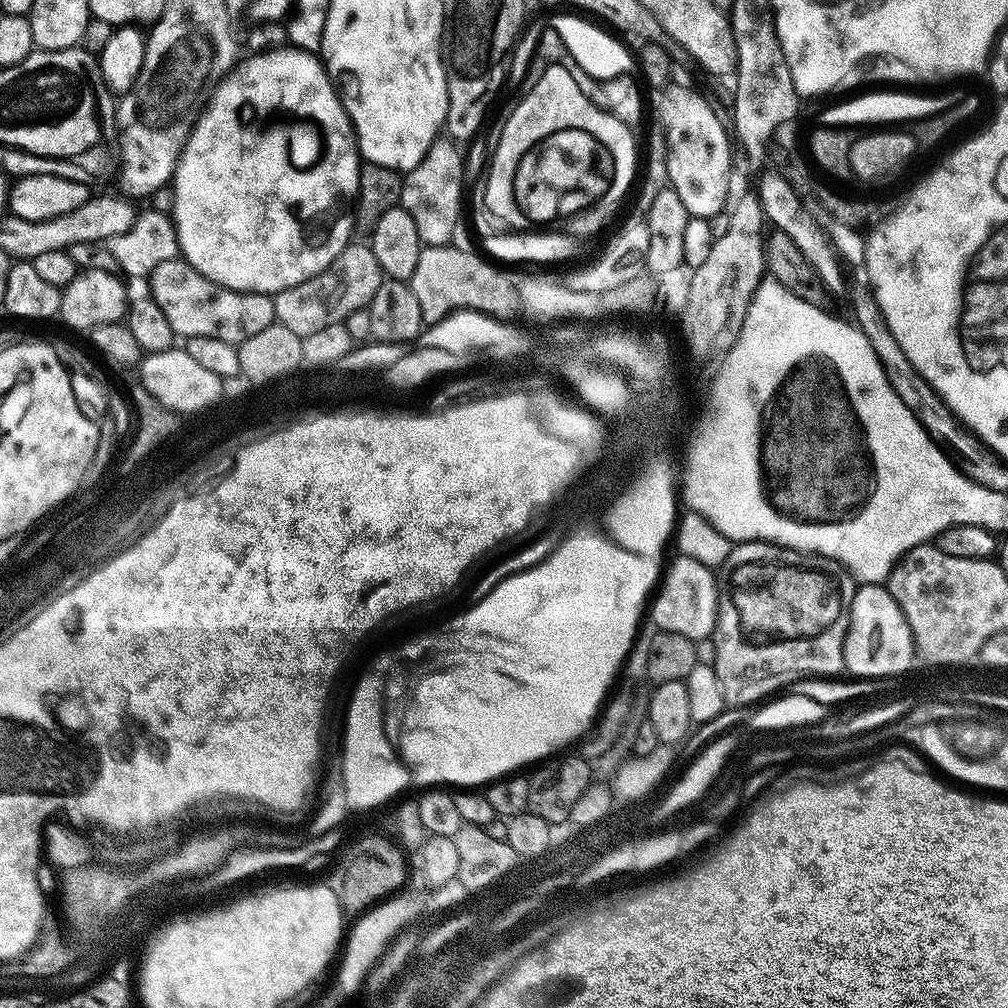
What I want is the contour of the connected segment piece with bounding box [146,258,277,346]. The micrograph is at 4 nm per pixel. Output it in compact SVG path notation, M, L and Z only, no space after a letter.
M183 258L158 262L146 279L148 287L152 290L154 302L162 306L162 314L166 314L177 337L219 338L221 342L230 342L239 346L242 342L246 342L246 338L254 338L254 334L259 334L271 324L277 323L276 301L271 295L262 292L239 292L222 286L206 278L198 270L194 270L194 266L190 266Z

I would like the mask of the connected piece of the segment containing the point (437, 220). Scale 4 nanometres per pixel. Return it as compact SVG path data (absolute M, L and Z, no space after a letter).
M437 138L422 160L403 177L399 207L414 218L421 245L434 248L451 245L454 226L462 220L460 199L464 196L464 156L456 148L459 148L457 141Z

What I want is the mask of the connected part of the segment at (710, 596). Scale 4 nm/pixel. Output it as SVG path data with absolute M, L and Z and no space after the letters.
M679 554L673 557L672 565L663 569L662 579L650 600L651 623L661 632L682 634L694 641L707 640L716 625L716 603L720 597L716 588L717 573L693 558Z

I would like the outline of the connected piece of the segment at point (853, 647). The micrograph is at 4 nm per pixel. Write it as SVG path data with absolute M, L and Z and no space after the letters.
M860 584L854 594L854 602L848 615L848 633L844 639L844 666L853 677L861 678L865 673L890 672L904 668L908 663L908 630L905 628L906 614L894 602L884 584Z

